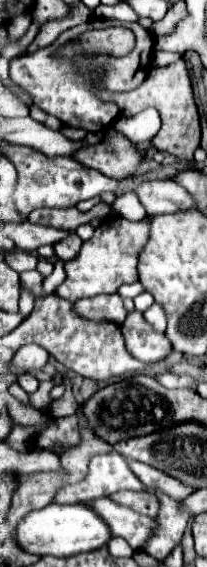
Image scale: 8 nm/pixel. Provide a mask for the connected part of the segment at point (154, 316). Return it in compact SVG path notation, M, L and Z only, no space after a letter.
M153 304L147 312L143 312L143 318L149 322L149 326L151 326L155 332L163 332L163 330L165 330L167 318L165 318L163 308L159 308L159 304Z

